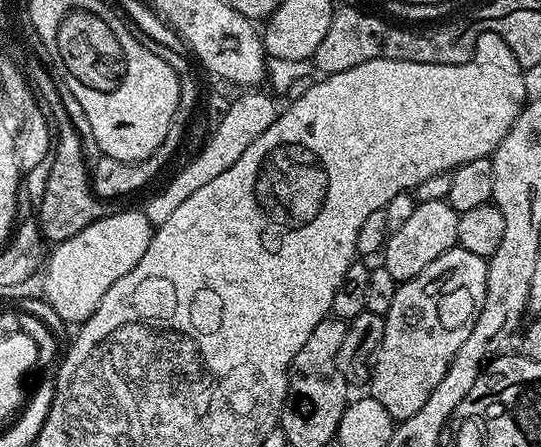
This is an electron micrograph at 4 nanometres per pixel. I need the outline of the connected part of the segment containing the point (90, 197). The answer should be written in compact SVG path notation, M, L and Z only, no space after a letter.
M43 58L30 61L30 73L34 73L34 81L38 81L38 89L46 93L46 101L50 101L50 109L54 109L54 117L58 117L58 125L53 130L62 129L62 137L52 145L52 156L49 158L50 170L46 173L46 186L36 201L36 223L47 242L57 243L72 239L72 235L80 235L84 227L92 227L100 219L108 216L107 202L97 197L94 186L90 183L90 169L86 152L80 147L80 135L76 135L76 127L72 127L72 119L68 119L68 111L64 111L64 103L60 103L60 91L56 91L54 73L44 63Z

